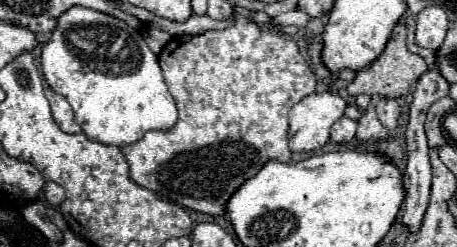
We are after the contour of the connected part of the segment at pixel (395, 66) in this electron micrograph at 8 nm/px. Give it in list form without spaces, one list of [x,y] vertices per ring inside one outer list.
[[[399,23],[395,29],[393,29],[393,35],[391,39],[387,41],[387,47],[385,51],[365,69],[361,69],[357,73],[357,77],[349,83],[347,91],[349,95],[381,95],[381,97],[391,97],[391,99],[397,99],[397,97],[403,97],[411,91],[411,87],[417,83],[417,79],[427,71],[427,63],[421,55],[415,55],[407,49],[407,43],[405,43],[405,37],[407,37],[407,31],[405,31],[405,25]]]

